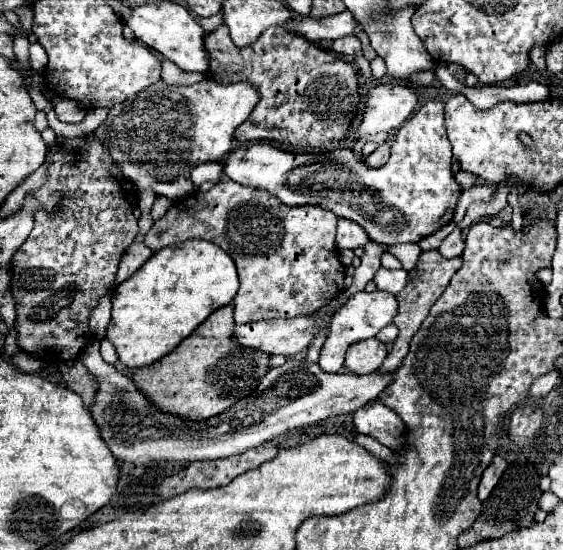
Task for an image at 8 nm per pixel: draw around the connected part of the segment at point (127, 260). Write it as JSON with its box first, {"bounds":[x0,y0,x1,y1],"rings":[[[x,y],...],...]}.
{"bounds":[115,244,151,282],"rings":[[[131,244],[127,248],[127,252],[123,254],[121,262],[119,262],[119,270],[117,270],[117,276],[115,276],[115,282],[123,282],[127,280],[133,272],[137,272],[149,258],[151,258],[151,250],[145,246],[145,244]]]}

